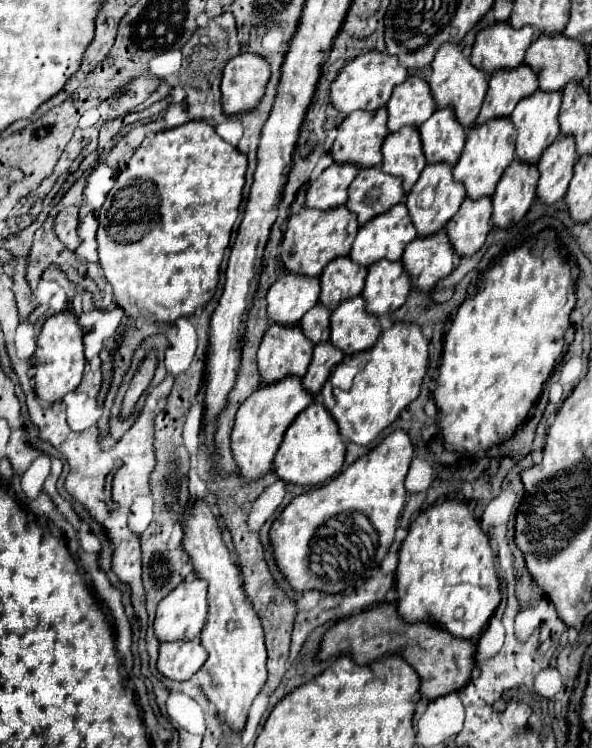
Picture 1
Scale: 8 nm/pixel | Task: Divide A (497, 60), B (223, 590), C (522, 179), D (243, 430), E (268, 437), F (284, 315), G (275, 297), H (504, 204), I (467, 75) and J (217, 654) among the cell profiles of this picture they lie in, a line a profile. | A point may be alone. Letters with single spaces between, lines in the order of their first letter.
A
B J
C H
D E
F G
I

